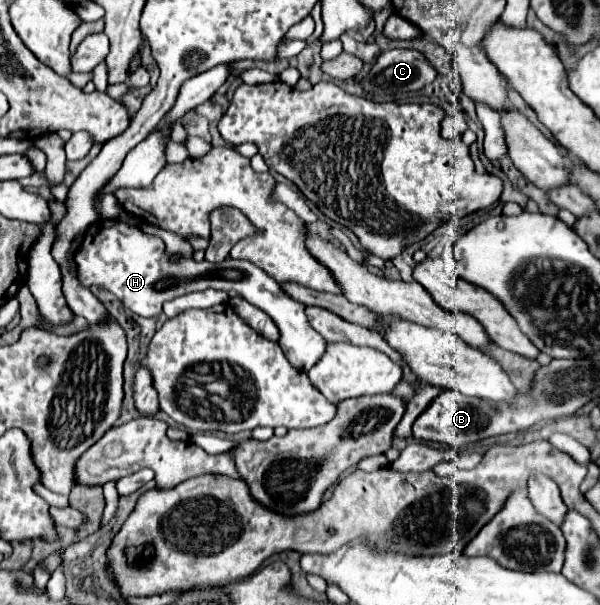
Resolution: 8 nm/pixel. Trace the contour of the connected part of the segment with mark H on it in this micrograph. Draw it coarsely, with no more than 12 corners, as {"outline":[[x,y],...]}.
{"outline":[[118,220],[92,224],[78,280],[144,318],[196,290],[234,290],[308,372],[326,340],[306,306],[248,260],[180,256]]}

